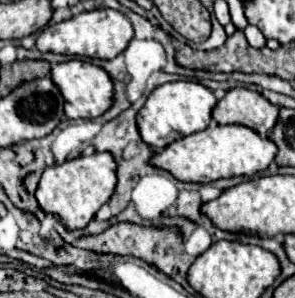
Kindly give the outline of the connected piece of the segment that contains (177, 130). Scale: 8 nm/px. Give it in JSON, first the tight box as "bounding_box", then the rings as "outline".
{"bounding_box":[137,80,217,150],"outline":[[[179,80],[179,82],[169,82],[151,92],[147,98],[145,106],[137,114],[137,126],[141,132],[141,138],[153,146],[155,150],[167,148],[171,142],[201,132],[205,130],[211,120],[213,120],[213,108],[217,104],[217,96],[213,90],[199,82],[189,82],[189,80]]]}

